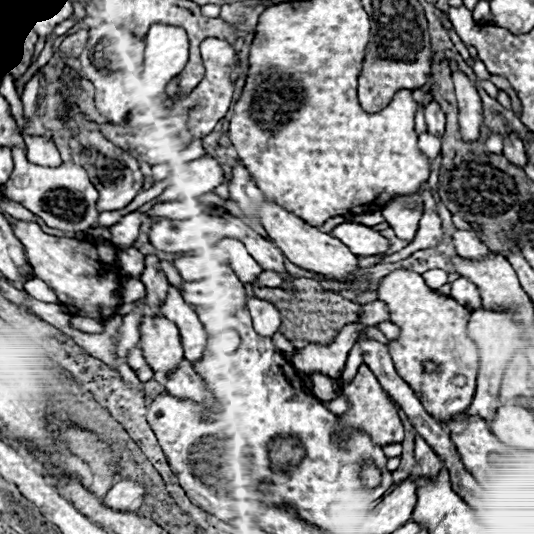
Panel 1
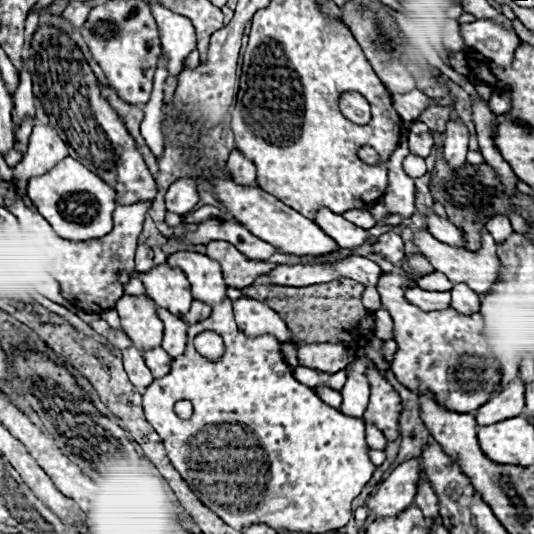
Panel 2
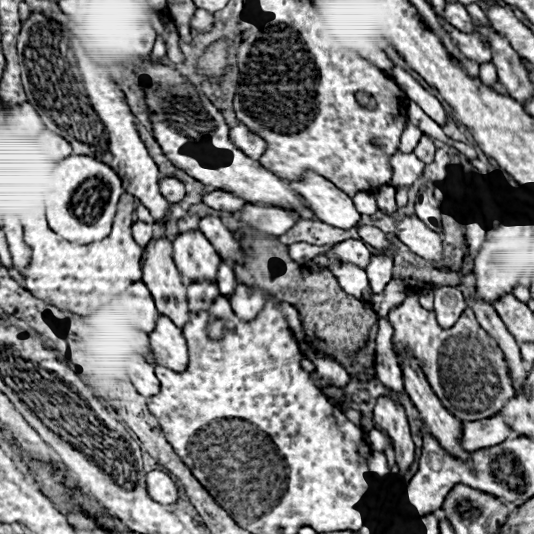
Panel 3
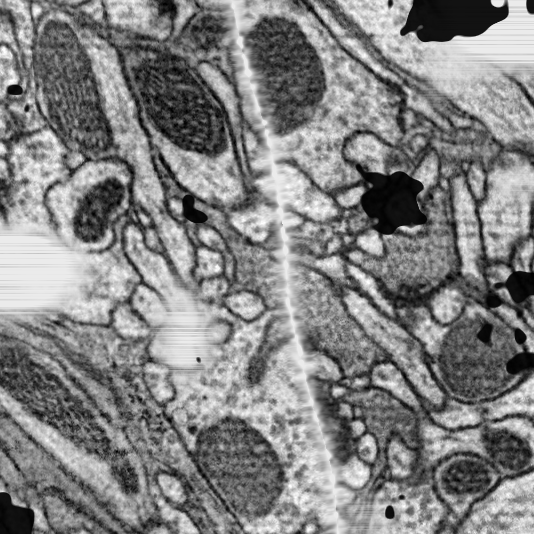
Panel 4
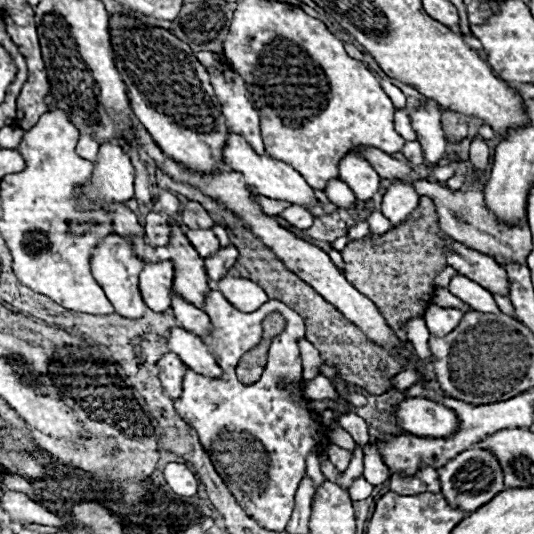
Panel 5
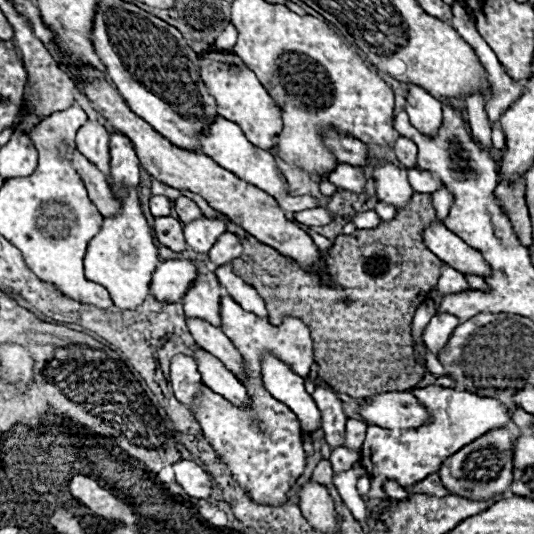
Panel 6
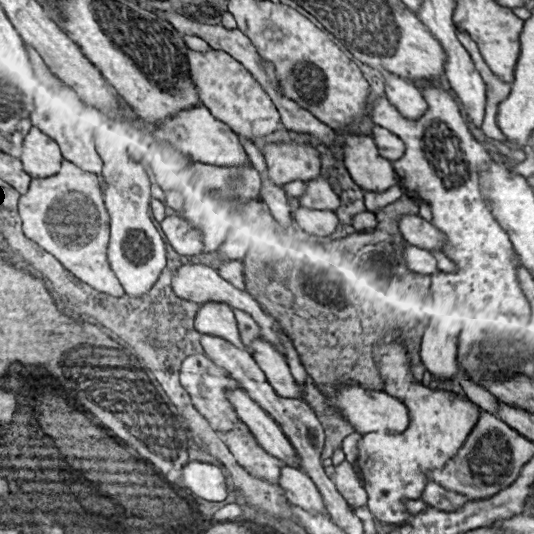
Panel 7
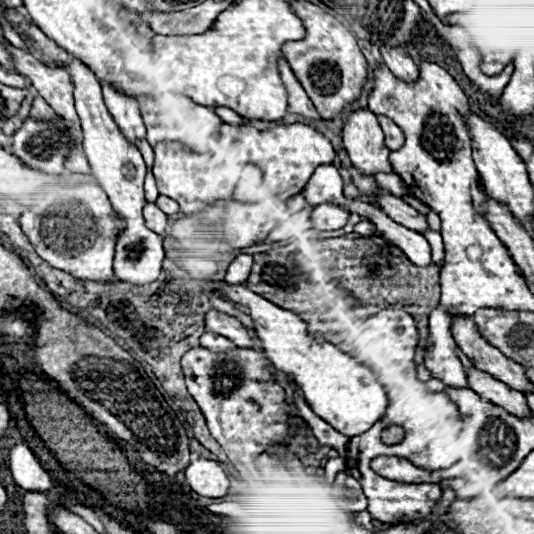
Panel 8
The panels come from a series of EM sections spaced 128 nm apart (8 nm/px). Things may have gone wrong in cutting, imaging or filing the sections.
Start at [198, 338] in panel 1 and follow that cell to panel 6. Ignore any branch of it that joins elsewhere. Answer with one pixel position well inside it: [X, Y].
[216, 375]

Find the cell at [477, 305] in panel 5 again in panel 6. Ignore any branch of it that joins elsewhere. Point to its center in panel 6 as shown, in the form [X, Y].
[451, 282]

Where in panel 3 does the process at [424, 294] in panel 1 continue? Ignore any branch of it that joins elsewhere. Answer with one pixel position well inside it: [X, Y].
[466, 370]

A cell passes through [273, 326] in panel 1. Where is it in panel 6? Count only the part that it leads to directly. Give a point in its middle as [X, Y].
[247, 297]

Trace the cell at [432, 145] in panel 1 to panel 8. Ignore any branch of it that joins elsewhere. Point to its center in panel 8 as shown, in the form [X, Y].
[290, 155]

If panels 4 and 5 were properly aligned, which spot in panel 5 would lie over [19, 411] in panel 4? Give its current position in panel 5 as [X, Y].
[18, 404]

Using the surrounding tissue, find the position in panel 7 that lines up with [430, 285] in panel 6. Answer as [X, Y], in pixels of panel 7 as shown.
[422, 286]

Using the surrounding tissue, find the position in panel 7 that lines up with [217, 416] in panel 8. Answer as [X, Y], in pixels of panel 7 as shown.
[224, 418]

